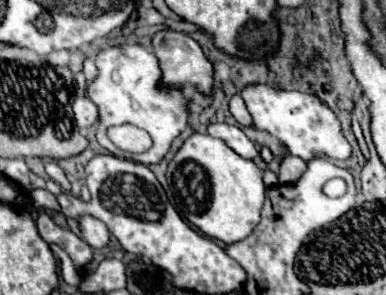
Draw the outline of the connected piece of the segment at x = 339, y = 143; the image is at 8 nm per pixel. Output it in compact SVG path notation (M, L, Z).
M248 84L242 88L240 96L244 98L248 112L256 130L266 130L276 136L292 156L310 162L318 156L328 156L334 160L346 160L352 154L352 146L342 134L338 116L314 94L304 94L298 90L278 90L268 84Z

